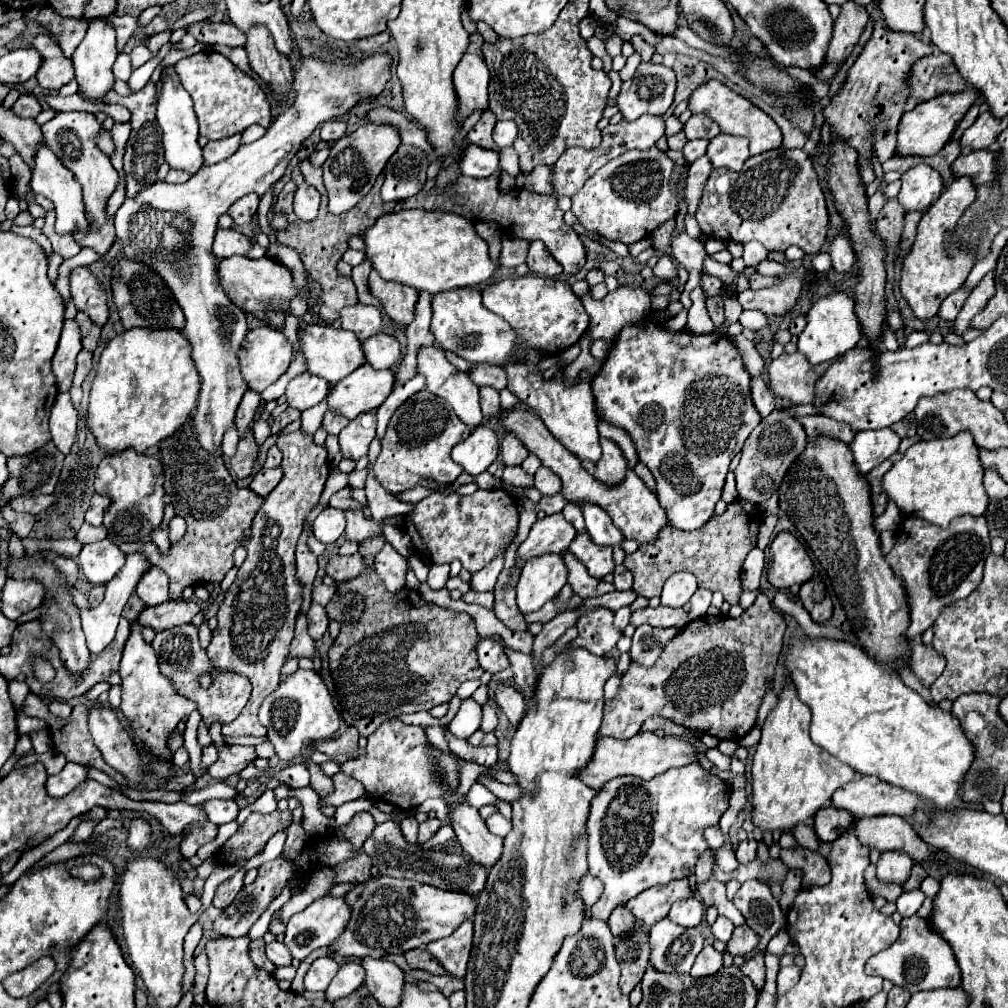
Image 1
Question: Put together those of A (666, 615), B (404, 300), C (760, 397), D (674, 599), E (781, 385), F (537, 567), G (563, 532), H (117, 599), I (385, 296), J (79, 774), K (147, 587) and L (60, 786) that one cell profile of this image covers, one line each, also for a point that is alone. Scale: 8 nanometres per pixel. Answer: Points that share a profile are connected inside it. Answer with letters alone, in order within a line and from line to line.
A
B I
C
D
E
F
G
H
J L
K

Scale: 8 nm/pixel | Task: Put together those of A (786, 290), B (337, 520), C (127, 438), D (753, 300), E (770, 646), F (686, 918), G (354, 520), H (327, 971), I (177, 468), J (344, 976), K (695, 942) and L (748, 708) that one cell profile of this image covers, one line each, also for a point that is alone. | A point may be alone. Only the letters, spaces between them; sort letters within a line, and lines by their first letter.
A D
B
C
E L
F
G
H
I
J
K

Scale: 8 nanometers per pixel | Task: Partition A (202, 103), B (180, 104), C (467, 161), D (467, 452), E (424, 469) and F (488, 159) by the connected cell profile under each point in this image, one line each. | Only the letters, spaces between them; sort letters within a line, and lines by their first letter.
A
B
C F
D
E

